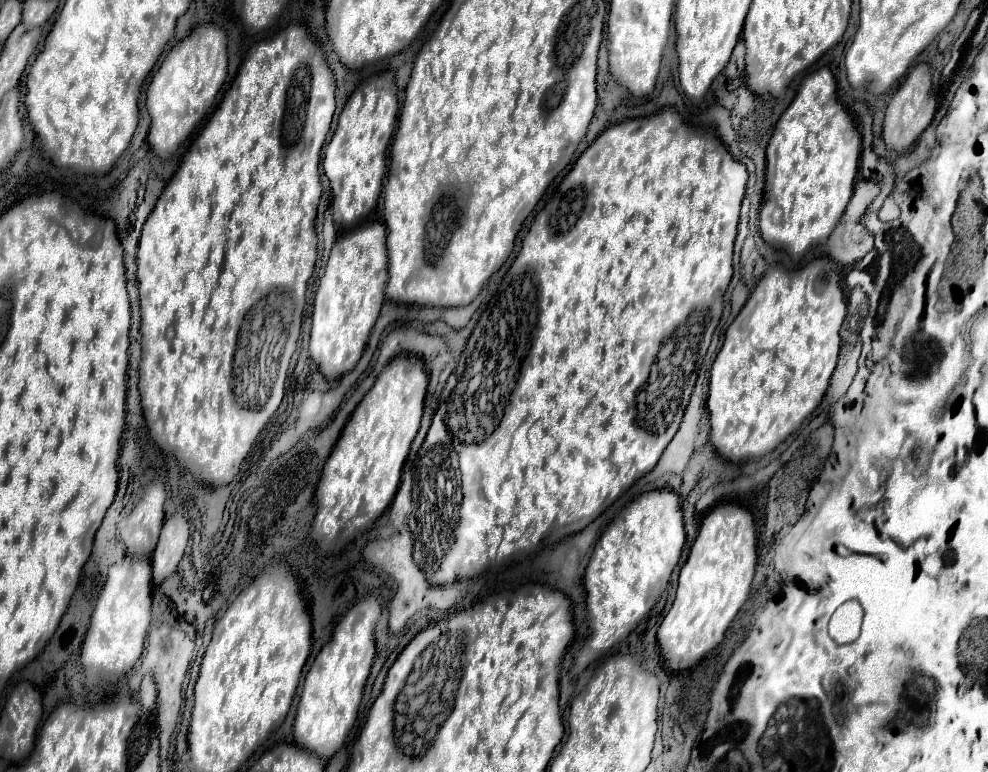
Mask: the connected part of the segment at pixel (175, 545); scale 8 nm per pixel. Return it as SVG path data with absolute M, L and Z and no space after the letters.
M174 514L164 520L160 542L152 556L152 574L156 586L160 586L168 576L176 572L178 562L184 556L188 538L190 538L190 528L184 516Z

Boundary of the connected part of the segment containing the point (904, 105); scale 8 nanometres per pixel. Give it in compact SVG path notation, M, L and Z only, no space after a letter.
M916 64L910 74L906 76L904 84L896 90L892 96L886 116L884 116L884 132L882 138L886 142L886 148L890 150L908 150L920 134L926 130L926 126L932 122L936 112L936 100L932 96L932 76L930 76L930 66L928 64Z

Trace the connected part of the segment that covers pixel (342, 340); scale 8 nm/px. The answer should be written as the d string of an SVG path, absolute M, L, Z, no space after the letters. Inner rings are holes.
M380 222L358 226L352 232L340 236L332 246L314 298L310 330L310 358L328 380L348 374L362 358L370 330L376 324L384 302L384 286L388 276L380 274L386 268L386 228Z

